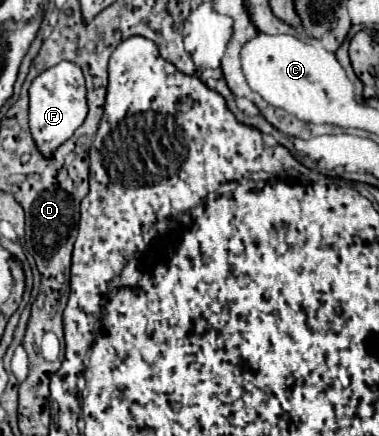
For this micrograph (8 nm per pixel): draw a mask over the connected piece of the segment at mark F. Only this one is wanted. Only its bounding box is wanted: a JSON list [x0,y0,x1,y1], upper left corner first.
[29,61,87,157]

